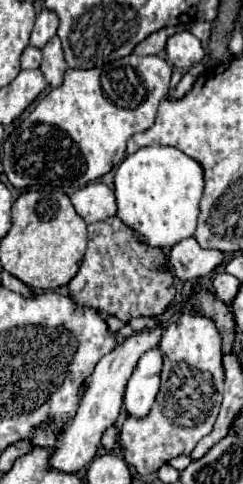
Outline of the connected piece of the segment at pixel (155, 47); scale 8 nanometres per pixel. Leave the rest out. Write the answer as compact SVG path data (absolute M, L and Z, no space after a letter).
M158 29L156 33L148 35L140 45L136 45L134 53L136 55L158 55L160 51L164 51L166 41L168 41L168 31L166 29Z

